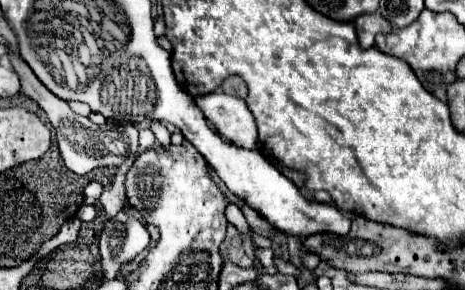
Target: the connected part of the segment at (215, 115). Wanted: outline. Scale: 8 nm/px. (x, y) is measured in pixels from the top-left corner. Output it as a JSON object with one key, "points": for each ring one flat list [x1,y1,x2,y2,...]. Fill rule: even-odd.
{"points":[[208,93,194,97,194,101,222,139,244,149,260,147,256,121,244,99,226,93]]}

